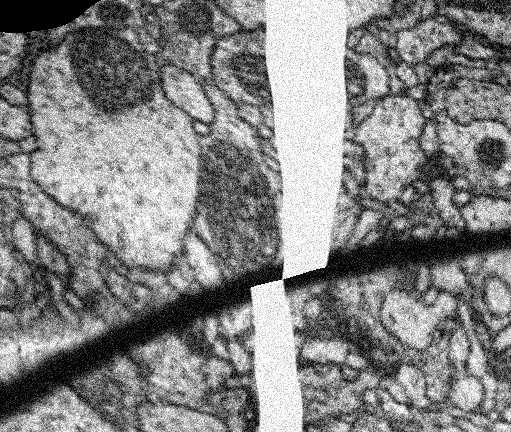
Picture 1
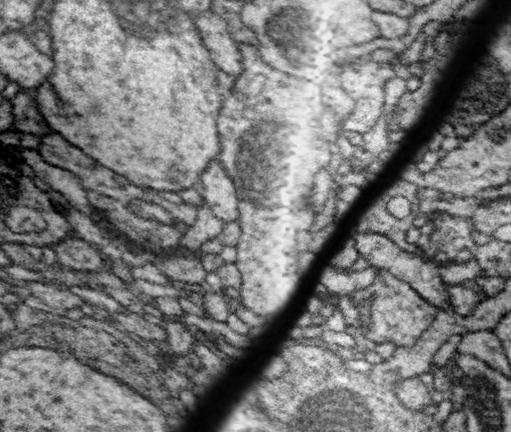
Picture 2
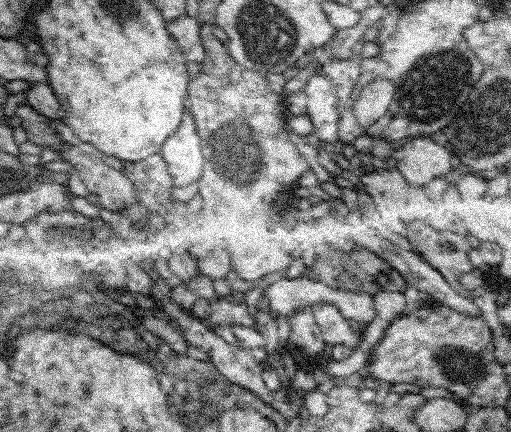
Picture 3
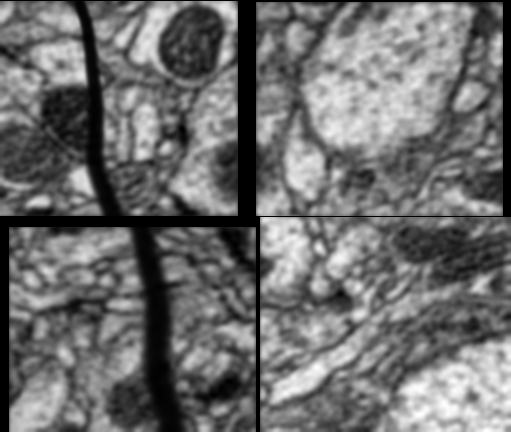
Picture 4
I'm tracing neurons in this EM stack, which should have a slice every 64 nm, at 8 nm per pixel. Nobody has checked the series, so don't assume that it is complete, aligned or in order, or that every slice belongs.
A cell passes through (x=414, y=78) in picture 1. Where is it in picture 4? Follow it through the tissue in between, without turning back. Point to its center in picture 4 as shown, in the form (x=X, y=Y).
(x=122, y=39)

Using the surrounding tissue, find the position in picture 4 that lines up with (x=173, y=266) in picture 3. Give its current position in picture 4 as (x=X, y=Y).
(x=364, y=286)

